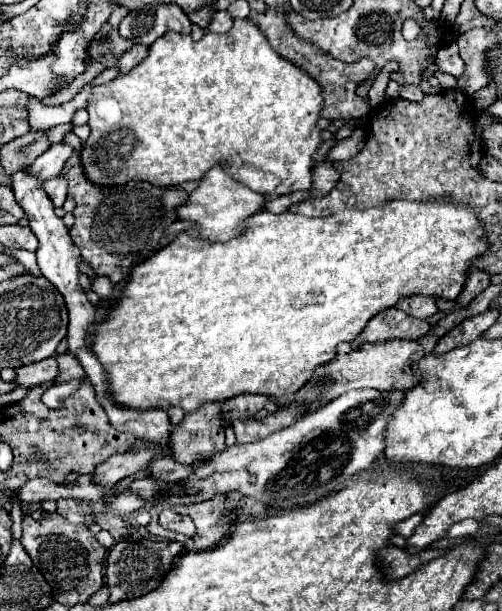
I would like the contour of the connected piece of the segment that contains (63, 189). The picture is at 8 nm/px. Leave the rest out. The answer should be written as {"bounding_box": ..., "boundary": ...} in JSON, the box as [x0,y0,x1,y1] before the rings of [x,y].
{"bounding_box":[43,178,67,208],"boundary":[[[51,178],[51,180],[43,182],[43,190],[51,198],[55,208],[59,208],[67,198],[67,182],[63,178]]]}

